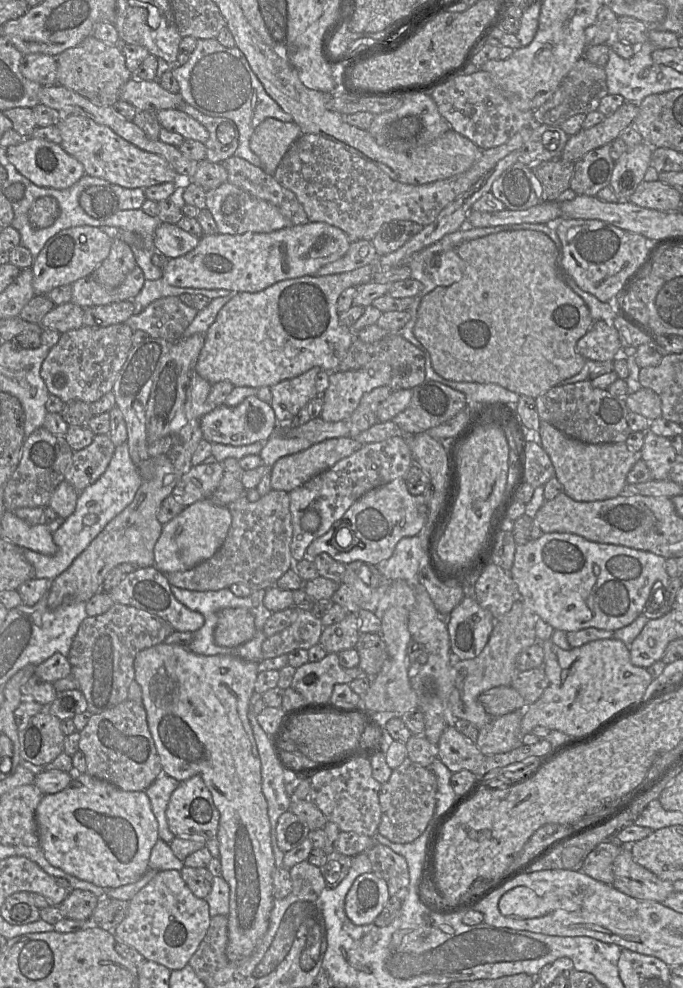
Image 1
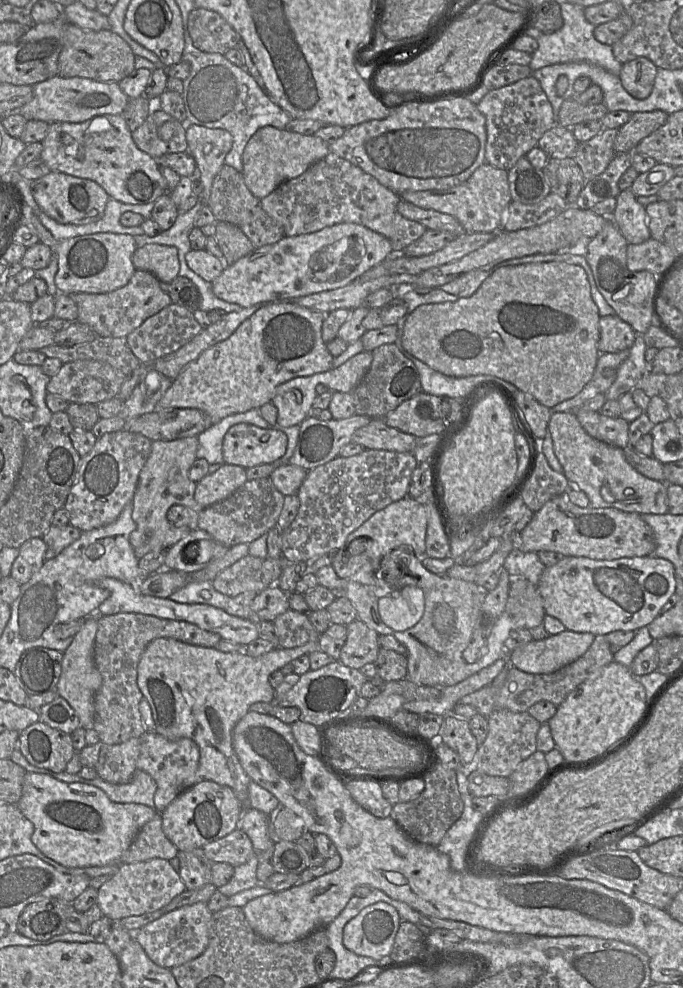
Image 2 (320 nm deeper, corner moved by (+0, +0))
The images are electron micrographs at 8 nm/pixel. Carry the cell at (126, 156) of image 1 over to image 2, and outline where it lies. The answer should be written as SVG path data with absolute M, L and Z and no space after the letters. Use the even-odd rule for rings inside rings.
M99 115L81 123L54 122L42 141L41 163L49 170L89 179L117 201L142 205L166 193L157 159L138 149L121 115Z

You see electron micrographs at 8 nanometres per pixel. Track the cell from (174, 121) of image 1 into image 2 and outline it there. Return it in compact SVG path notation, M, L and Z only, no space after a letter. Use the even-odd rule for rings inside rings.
M190 125L186 129L186 152L193 157L203 184L202 208L207 205L213 180L225 164L225 157L233 145L232 135L223 129Z

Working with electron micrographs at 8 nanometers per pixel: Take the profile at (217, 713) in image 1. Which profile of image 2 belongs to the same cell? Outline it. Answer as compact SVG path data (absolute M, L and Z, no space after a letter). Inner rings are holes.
M170 638L151 641L143 651L137 667L137 684L151 708L155 723L154 731L169 740L190 738L200 752L196 782L214 781L230 787L244 808L247 807L248 786L251 778L244 771L233 747L233 730L236 724L256 702L274 703L275 689L269 683L269 676L287 663L302 655L319 650L318 642L309 642L296 648L274 648L259 657L251 657L244 651L221 652L215 648L186 644Z

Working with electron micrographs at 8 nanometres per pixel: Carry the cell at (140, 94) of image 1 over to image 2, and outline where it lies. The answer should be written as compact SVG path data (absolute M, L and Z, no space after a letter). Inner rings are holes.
M56 75L33 85L32 99L18 109L27 120L81 123L99 115L121 115L129 97L116 82L100 82L83 77Z

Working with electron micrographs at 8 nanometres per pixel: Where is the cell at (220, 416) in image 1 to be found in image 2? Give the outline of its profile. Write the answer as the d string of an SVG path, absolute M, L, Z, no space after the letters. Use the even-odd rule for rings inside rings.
M238 423L230 427L224 436L223 460L226 464L245 469L273 463L285 454L287 444L287 436L280 429Z

